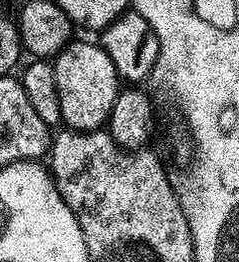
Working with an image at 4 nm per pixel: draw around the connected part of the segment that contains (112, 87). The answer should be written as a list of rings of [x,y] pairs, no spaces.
[[[71,40],[59,54],[52,59],[56,72],[56,84],[60,96],[61,125],[72,130],[100,130],[110,121],[112,104],[116,104],[116,96],[120,89],[120,79],[112,60],[108,60],[108,52],[102,50],[97,41],[78,42]]]

